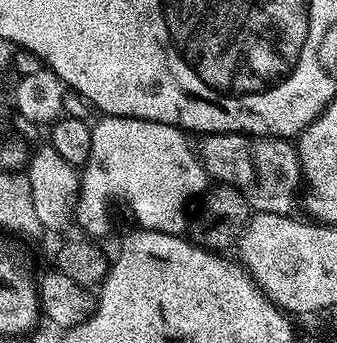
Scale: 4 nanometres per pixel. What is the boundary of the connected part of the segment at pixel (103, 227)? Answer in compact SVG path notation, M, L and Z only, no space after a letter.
M107 115L99 118L100 122L92 125L92 138L90 139L90 159L82 167L82 176L80 179L80 202L76 205L74 214L75 220L80 221L80 225L85 229L87 236L92 239L104 237L112 229L112 204L115 201L121 201L126 208L132 212L132 217L136 220L135 224L141 229L153 229L159 233L183 234L190 225L190 206L209 188L210 178L204 169L204 162L200 160L200 154L191 145L189 134L185 130L178 129L174 125L163 125L162 123L154 123L153 121L143 121L142 119L134 119L133 117L110 117Z

